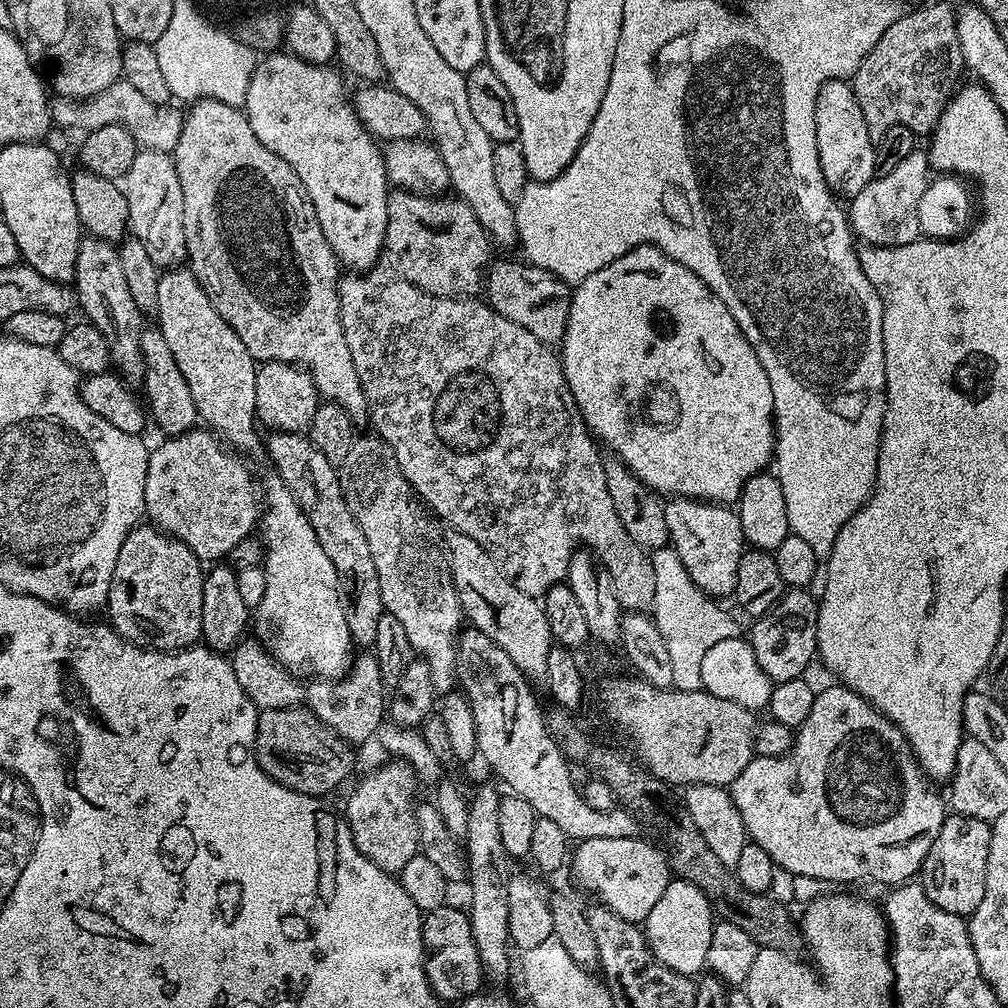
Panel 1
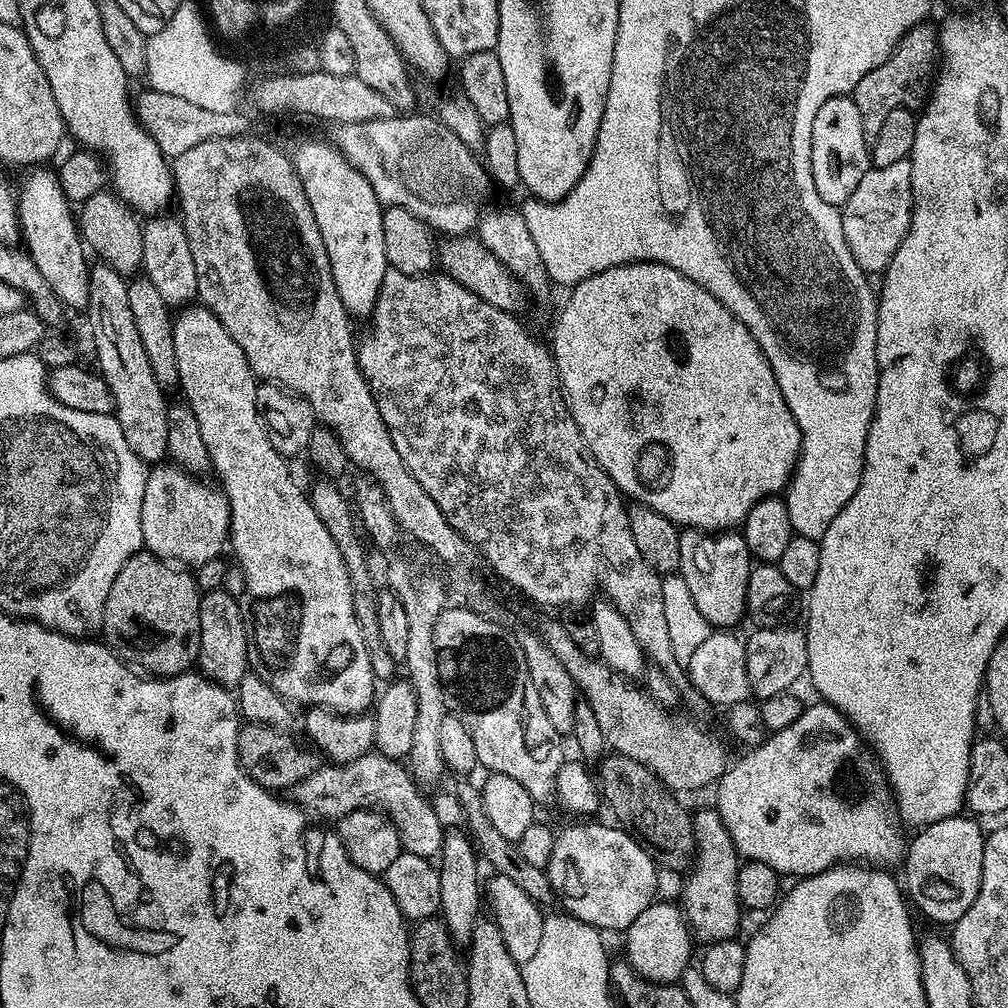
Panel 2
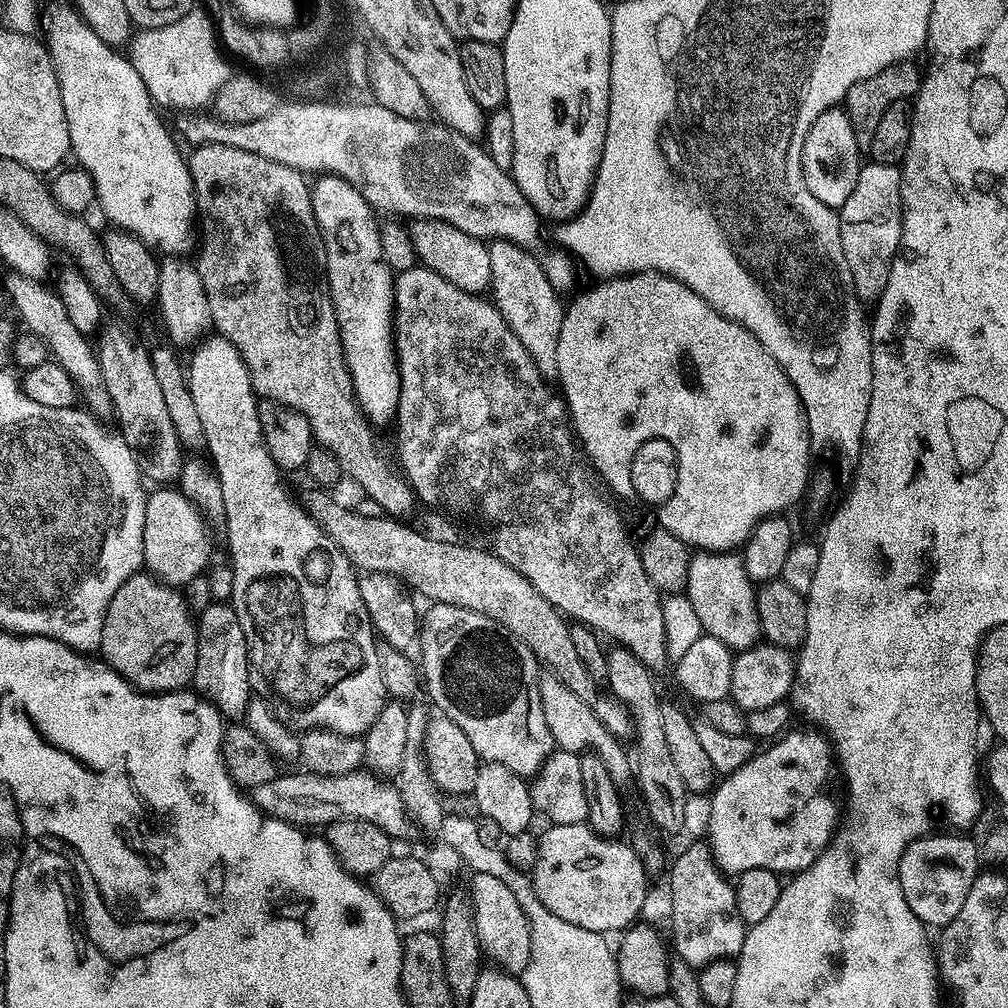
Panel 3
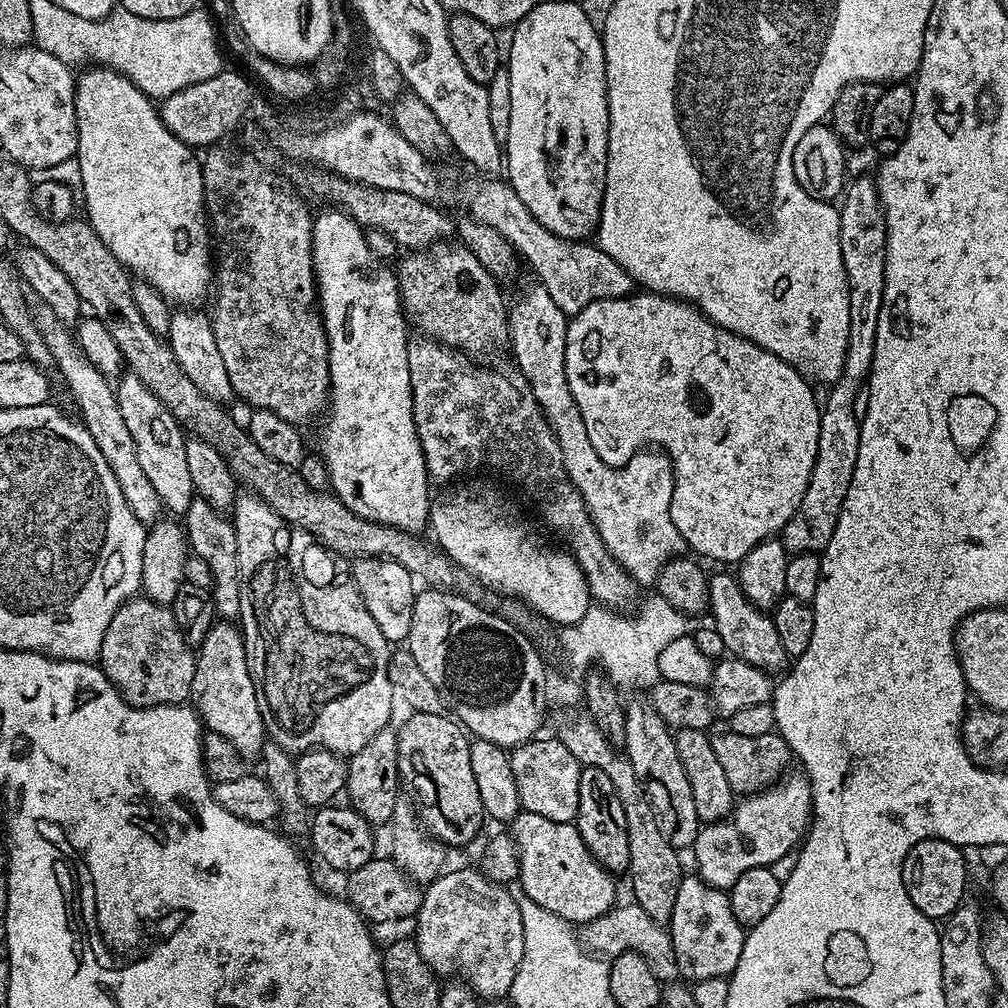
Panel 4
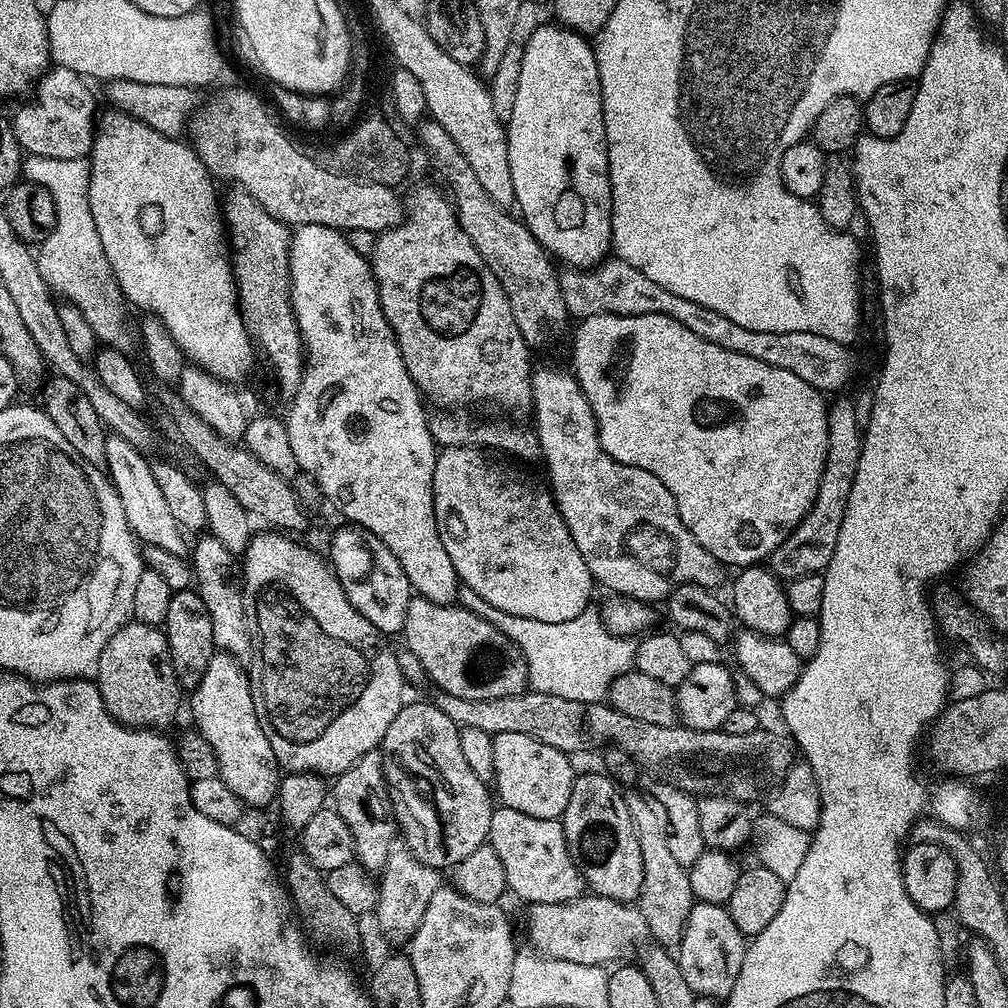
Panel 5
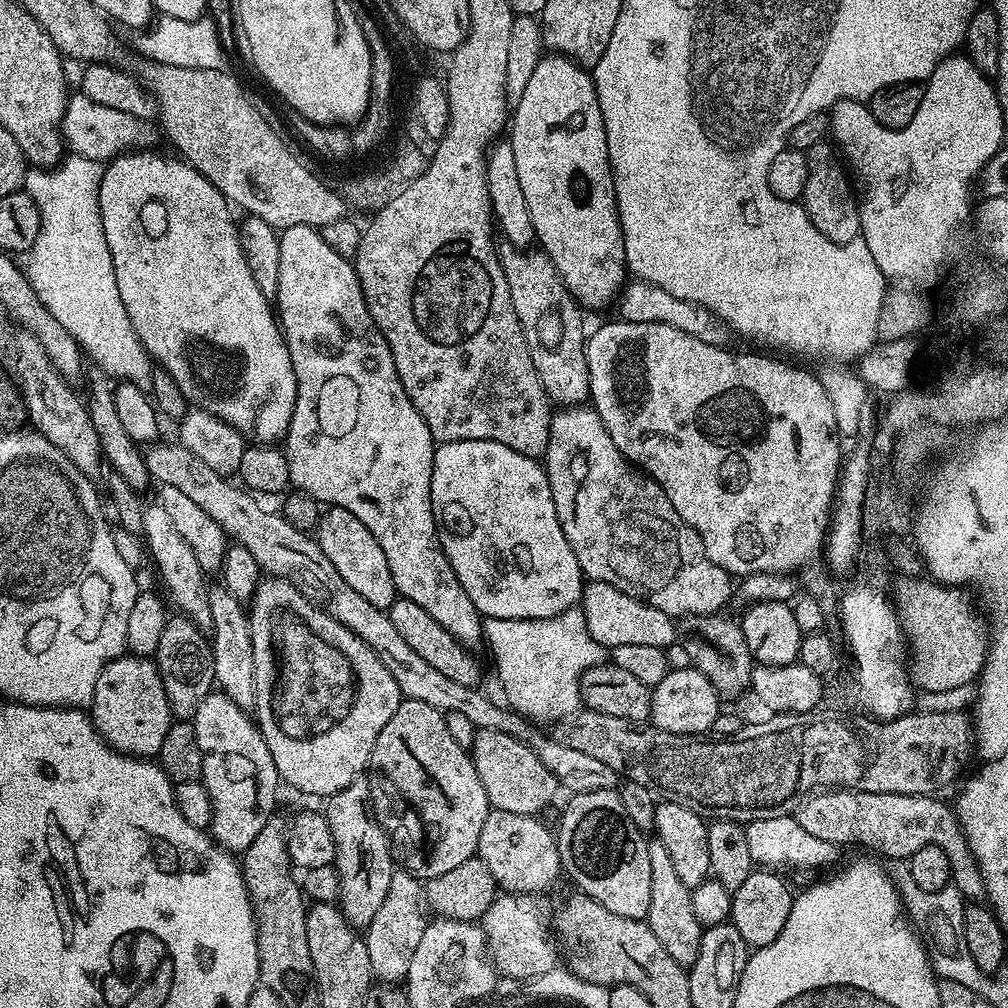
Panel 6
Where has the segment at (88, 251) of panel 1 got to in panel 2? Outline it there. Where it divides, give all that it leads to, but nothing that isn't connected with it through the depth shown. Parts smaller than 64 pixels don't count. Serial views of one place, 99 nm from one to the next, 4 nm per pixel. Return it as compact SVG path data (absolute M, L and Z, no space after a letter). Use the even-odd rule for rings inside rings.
M96 262L89 267L90 274L90 302L86 309L88 324L92 327L92 344L96 347L96 364L106 386L110 386L110 394L116 403L114 413L118 426L122 426L122 434L126 442L130 442L130 450L138 454L145 465L156 466L160 459L168 456L168 410L169 401L164 401L165 389L154 378L154 370L150 370L150 358L146 358L146 349L142 347L142 338L138 334L134 323L134 313L130 311L130 302L126 299L128 280L118 274L108 264Z

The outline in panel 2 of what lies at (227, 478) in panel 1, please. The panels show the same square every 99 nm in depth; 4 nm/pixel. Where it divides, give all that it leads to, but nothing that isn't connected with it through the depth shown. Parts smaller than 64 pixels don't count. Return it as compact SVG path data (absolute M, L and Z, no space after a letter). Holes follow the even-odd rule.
M175 466L164 467L149 471L146 494L142 494L144 548L161 560L180 566L197 566L219 557L230 540L228 499L219 487L203 484L199 475Z

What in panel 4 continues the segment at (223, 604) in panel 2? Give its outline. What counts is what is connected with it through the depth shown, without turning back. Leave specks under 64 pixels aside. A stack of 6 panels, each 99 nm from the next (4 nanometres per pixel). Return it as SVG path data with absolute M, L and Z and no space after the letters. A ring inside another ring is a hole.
M213 623L204 641L198 645L190 704L207 731L222 734L241 756L259 757L260 749L266 743L262 710L258 710L258 698L246 662L244 634L235 623Z

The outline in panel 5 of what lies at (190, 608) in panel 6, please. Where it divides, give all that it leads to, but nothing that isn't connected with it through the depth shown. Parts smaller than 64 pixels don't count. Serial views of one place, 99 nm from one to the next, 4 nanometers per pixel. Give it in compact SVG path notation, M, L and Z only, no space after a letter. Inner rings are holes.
M108 434L106 442L106 460L108 462L107 475L112 481L114 490L122 502L122 510L126 510L126 522L136 534L141 545L159 546L162 550L170 550L170 554L181 558L187 557L190 552L189 541L179 522L174 518L168 503L162 495L162 490L152 473L152 464L145 453L139 452L126 438L115 434Z

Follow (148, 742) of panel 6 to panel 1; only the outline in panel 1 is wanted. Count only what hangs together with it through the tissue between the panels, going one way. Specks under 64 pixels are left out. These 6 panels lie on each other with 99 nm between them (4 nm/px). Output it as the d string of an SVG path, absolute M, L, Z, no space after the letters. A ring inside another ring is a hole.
M144 522L129 532L110 581L107 623L120 639L153 652L180 652L202 637L202 586L205 569L181 540Z

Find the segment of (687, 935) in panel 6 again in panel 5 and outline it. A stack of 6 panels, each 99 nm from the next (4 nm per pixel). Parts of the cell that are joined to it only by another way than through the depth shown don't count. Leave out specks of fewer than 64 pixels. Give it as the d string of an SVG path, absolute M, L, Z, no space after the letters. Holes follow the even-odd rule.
M636 790L624 792L624 801L634 822L638 846L642 850L642 890L638 907L642 918L646 918L649 937L657 945L676 946L686 930L686 918L690 918L690 910L694 903L688 869L683 868L669 850L666 834L662 834L662 818L654 814L652 801L643 791L632 791Z

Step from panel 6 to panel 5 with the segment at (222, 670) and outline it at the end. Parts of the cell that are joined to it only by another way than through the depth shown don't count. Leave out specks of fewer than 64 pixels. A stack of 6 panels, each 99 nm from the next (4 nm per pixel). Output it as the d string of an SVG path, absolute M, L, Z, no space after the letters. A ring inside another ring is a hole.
M211 534L201 535L197 540L200 541L197 544L193 543L190 548L190 563L194 569L194 588L200 594L202 602L206 602L206 610L210 614L210 626L214 630L216 647L219 651L226 652L241 662L247 661L252 655L252 639L248 633L246 610L244 609L244 582L241 563L235 553L226 550L226 546L222 546L222 542L218 542L218 538L214 538Z

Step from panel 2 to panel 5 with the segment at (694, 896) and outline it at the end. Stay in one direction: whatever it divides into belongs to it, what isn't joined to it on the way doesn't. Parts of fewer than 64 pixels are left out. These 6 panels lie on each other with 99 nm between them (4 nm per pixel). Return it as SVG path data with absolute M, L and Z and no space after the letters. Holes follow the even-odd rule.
M696 902L690 910L690 918L686 918L686 930L675 958L680 964L682 978L686 978L692 992L723 1002L728 999L730 990L734 990L734 982L738 982L745 947L746 938L738 926L734 926L734 918L730 918L725 905Z

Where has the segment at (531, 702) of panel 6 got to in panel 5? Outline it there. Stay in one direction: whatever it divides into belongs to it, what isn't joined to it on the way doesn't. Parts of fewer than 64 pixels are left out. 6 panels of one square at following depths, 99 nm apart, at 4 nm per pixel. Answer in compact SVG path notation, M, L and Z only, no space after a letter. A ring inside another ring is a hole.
M465 584L456 591L456 600L460 607L498 626L510 642L518 645L528 667L528 688L533 692L598 704L607 697L612 681L633 671L636 644L629 637L612 634L603 624L601 613L597 609L595 612L595 607L582 610L582 614L570 618L570 622L534 622L534 618L518 618L518 614L498 610L498 606L486 602L486 598L481 598Z

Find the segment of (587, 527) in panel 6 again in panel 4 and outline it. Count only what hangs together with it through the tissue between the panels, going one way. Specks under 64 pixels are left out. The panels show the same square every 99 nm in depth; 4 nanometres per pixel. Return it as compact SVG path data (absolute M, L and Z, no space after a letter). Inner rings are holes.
M542 287L528 288L516 301L511 301L508 310L508 338L512 356L516 359L515 367L530 382L530 390L534 390L538 406L544 408L544 417L548 419L558 438L558 446L562 446L568 479L582 494L602 542L606 542L606 550L610 550L610 554L624 567L626 574L632 576L632 581L637 586L652 586L655 585L662 566L666 566L668 560L681 555L686 548L682 534L678 534L678 526L674 526L670 518L670 498L674 494L672 459L660 450L638 451L630 458L630 462L623 466L607 464L602 462L602 458L598 458L598 450L590 446L590 437L586 435L586 422L582 422L578 402L574 402L574 394L570 394L570 382L566 378L568 322L569 317L565 316L562 310L558 310L558 305Z

